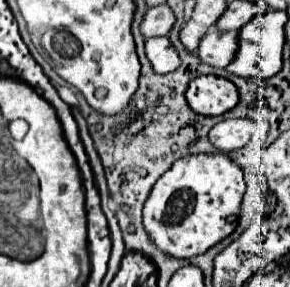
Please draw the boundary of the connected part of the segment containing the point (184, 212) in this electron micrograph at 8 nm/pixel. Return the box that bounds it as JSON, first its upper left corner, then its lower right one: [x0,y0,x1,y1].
[143,153,243,259]

